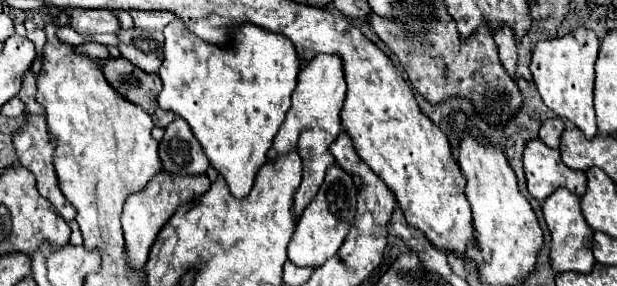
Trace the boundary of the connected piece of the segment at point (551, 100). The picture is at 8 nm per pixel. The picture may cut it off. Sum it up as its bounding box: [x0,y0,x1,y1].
[531,28,599,138]

